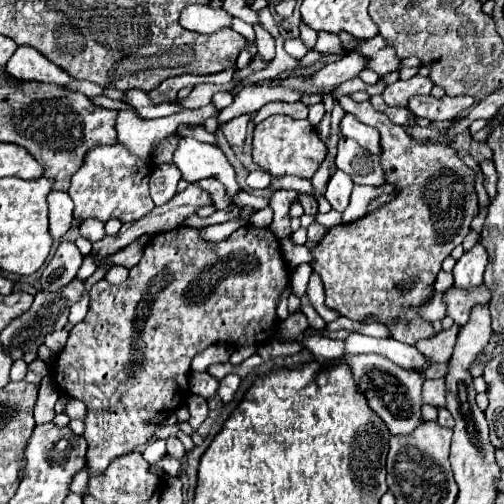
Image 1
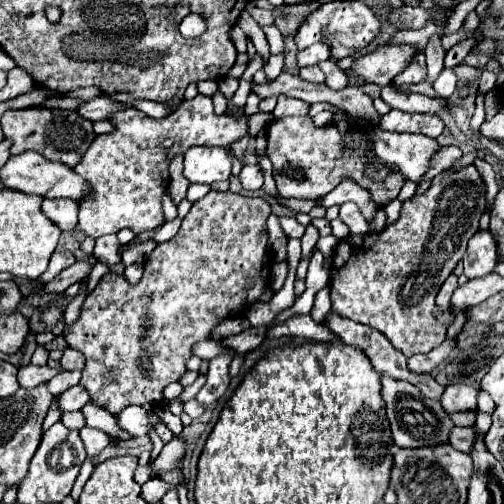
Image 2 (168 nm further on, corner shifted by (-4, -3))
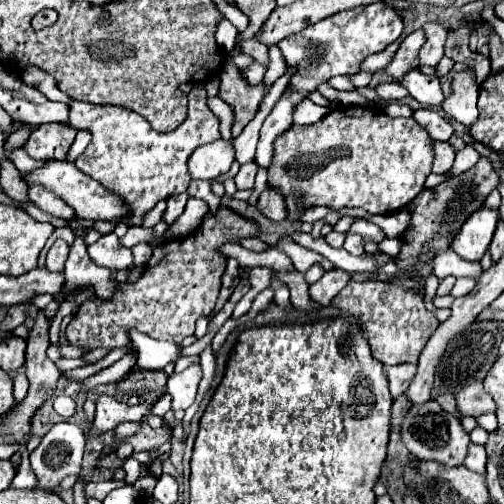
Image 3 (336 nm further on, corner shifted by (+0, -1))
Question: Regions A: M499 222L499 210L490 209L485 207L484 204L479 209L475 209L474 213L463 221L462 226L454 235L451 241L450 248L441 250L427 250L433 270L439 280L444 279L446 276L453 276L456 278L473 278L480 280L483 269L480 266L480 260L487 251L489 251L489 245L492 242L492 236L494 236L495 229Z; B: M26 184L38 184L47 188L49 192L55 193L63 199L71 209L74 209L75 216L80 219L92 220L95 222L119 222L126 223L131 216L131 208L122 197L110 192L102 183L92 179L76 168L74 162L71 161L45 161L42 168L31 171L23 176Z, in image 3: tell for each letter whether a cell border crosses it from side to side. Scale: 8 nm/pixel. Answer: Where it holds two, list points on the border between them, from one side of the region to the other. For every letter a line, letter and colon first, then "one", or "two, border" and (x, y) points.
A: two, border (450, 248), (464, 259), (478, 262)
B: one

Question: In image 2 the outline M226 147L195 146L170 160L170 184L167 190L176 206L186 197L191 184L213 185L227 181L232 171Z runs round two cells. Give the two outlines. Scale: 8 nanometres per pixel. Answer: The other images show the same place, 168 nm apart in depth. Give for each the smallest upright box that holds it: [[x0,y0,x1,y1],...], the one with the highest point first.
[[183,146,232,185],[167,155,189,206]]

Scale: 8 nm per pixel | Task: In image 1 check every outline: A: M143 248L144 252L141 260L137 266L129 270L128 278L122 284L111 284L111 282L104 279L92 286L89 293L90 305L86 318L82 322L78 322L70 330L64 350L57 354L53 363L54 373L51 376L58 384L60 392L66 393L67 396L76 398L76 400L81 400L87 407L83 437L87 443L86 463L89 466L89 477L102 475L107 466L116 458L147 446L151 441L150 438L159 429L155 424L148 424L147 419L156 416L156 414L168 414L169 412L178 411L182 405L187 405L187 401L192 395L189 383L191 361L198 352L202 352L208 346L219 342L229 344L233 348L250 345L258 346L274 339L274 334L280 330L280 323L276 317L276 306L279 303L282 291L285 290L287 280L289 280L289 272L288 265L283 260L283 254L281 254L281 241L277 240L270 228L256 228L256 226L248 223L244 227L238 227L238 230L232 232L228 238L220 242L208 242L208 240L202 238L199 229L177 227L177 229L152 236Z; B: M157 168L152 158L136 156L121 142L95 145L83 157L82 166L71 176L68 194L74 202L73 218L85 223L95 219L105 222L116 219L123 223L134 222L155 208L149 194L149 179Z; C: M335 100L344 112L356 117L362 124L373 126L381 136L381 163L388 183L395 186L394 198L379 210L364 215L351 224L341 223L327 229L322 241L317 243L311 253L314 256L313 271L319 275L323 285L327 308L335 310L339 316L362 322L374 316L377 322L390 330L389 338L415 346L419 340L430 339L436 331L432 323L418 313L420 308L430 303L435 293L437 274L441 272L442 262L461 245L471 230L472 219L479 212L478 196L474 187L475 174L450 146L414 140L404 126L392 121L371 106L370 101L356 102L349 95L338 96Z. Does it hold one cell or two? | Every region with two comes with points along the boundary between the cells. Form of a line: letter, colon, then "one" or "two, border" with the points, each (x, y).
A: one
B: one
C: one

